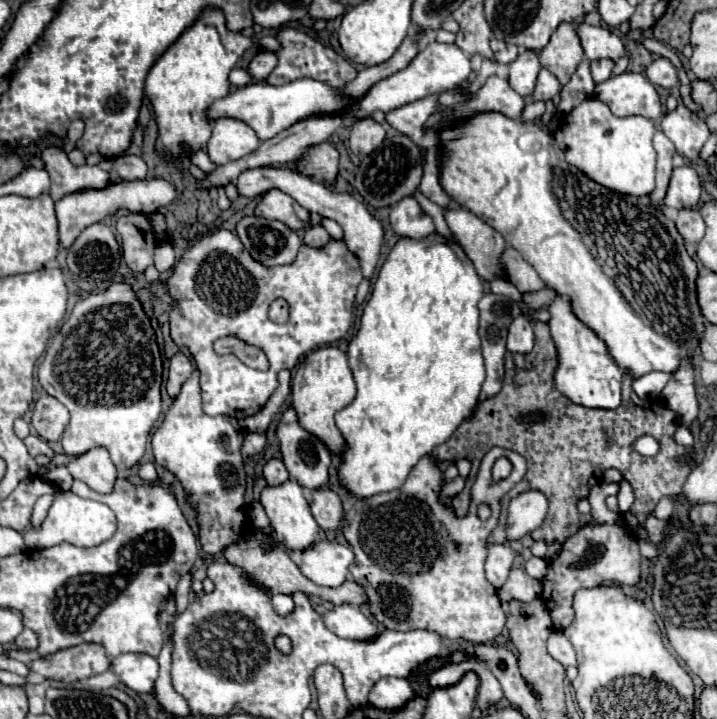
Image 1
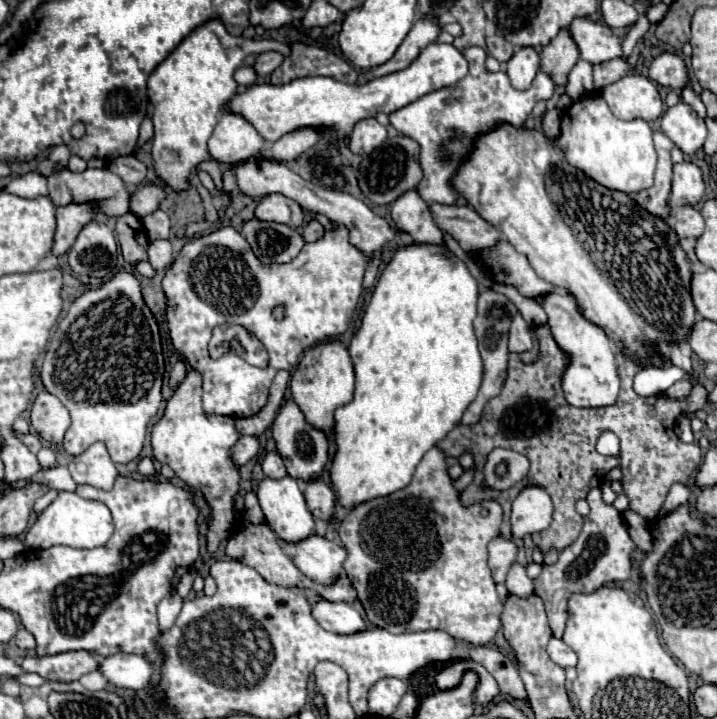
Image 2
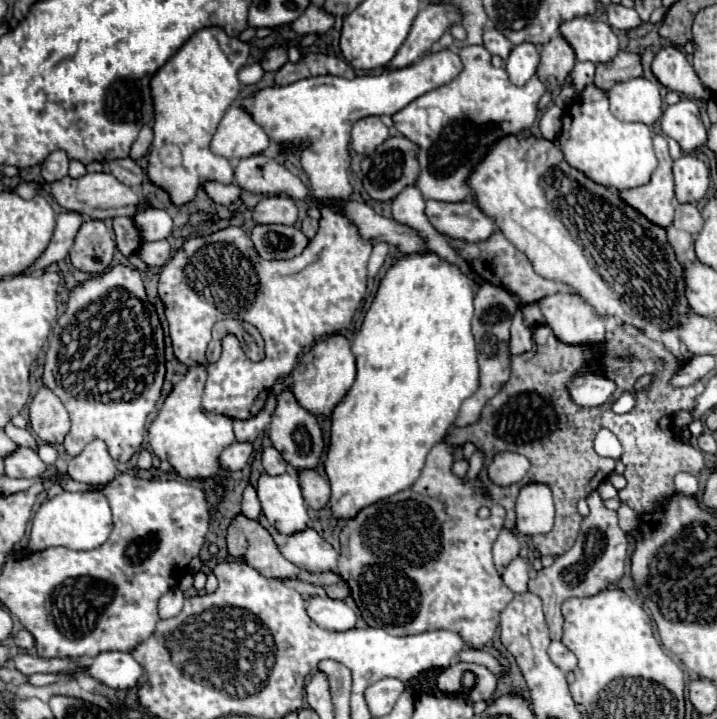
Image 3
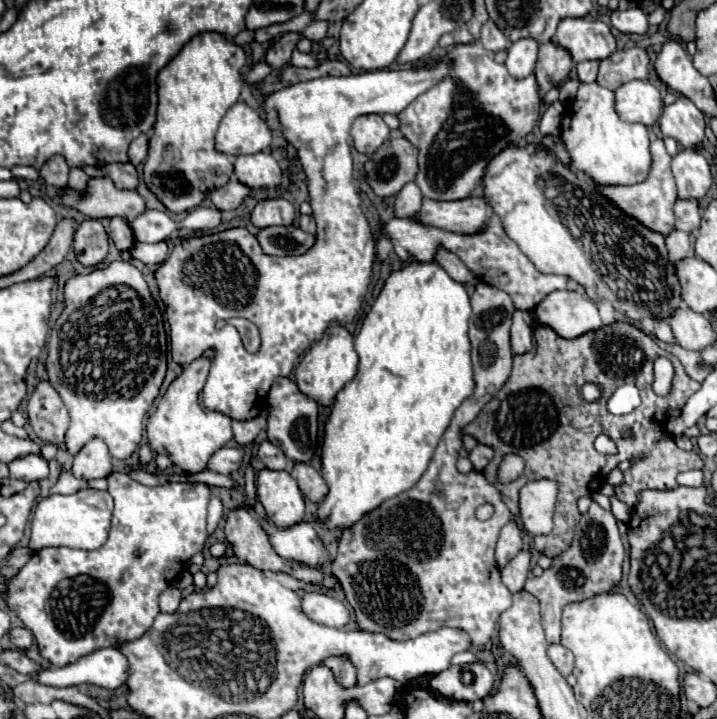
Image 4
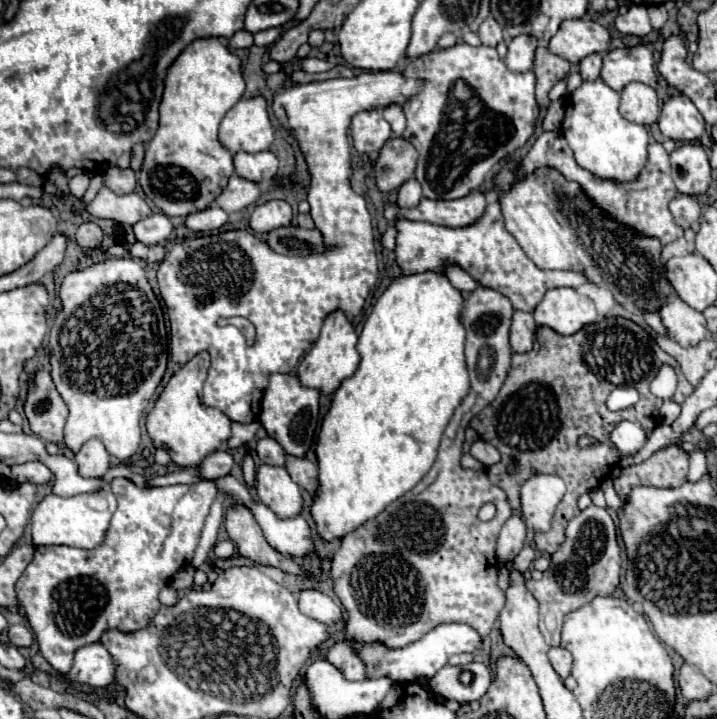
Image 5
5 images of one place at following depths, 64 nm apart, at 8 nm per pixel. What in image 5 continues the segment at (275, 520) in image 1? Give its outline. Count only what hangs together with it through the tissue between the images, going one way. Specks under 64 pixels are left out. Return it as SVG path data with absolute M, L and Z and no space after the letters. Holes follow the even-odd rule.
M260 464L256 472L256 494L278 516L298 516L302 510L302 494L292 482L284 466Z

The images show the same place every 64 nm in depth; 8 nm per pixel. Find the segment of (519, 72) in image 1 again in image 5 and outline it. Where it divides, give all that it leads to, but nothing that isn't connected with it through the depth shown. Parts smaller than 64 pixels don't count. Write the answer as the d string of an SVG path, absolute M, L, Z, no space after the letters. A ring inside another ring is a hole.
M520 34L510 40L508 44L508 54L506 54L506 64L512 72L526 72L532 68L534 60L534 50L538 46L538 40L528 34Z

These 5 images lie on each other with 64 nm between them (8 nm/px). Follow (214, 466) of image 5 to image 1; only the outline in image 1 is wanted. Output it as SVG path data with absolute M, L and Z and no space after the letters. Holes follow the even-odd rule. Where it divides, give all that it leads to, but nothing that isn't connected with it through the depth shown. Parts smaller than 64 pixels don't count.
M246 434L244 438L244 444L242 444L242 456L248 458L248 456L254 456L258 454L266 444L266 436L264 434Z

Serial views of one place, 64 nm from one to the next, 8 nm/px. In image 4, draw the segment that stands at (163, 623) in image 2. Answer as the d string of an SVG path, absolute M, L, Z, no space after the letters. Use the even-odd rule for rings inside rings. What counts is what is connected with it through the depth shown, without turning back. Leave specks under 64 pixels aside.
M168 586L168 588L160 594L160 610L162 610L162 612L176 612L180 600L182 600L180 590L174 588L174 586Z

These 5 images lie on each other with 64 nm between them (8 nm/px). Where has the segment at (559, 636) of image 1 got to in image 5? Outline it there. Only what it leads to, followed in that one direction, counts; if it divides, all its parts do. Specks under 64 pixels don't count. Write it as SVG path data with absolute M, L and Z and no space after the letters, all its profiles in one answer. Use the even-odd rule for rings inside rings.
M550 648L548 652L548 660L552 664L552 668L556 670L556 674L560 678L566 678L570 674L570 668L572 668L572 654L564 648Z

